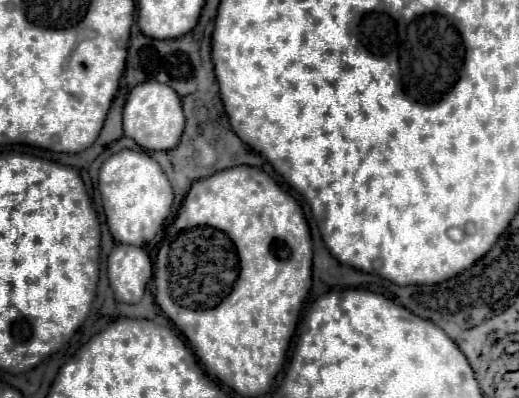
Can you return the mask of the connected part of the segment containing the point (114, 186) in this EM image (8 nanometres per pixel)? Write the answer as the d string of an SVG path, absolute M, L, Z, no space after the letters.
M120 150L112 154L100 168L98 190L102 194L110 234L116 242L144 246L158 234L164 220L170 216L174 198L172 186L160 164L146 152Z

